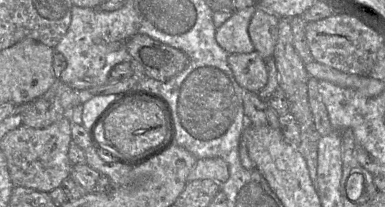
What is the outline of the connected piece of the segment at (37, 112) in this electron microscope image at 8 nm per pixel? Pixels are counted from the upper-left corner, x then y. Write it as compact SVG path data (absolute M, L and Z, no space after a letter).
M56 79L52 86L40 97L28 104L22 124L31 128L45 128L65 116L67 109L74 106L77 98L74 89Z

